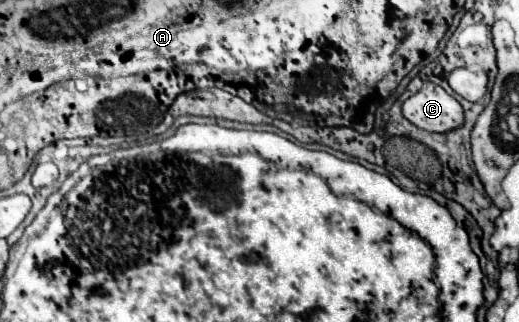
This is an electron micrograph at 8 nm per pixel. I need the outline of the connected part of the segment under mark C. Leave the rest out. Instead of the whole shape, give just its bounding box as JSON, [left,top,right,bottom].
[403,82,463,132]

